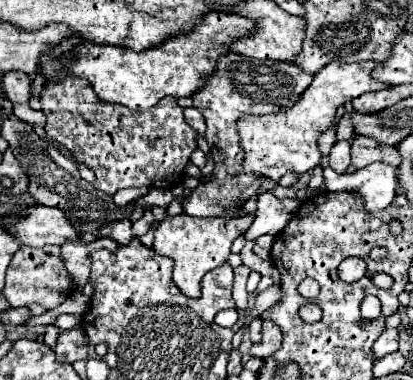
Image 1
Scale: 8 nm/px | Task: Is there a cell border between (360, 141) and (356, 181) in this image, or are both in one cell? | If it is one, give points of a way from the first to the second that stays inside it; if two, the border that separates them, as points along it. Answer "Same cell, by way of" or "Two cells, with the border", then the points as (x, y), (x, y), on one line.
Two cells, with the border (358, 169), (364, 168), (369, 164), (373, 164), (373, 162), (382, 162), (397, 167)

